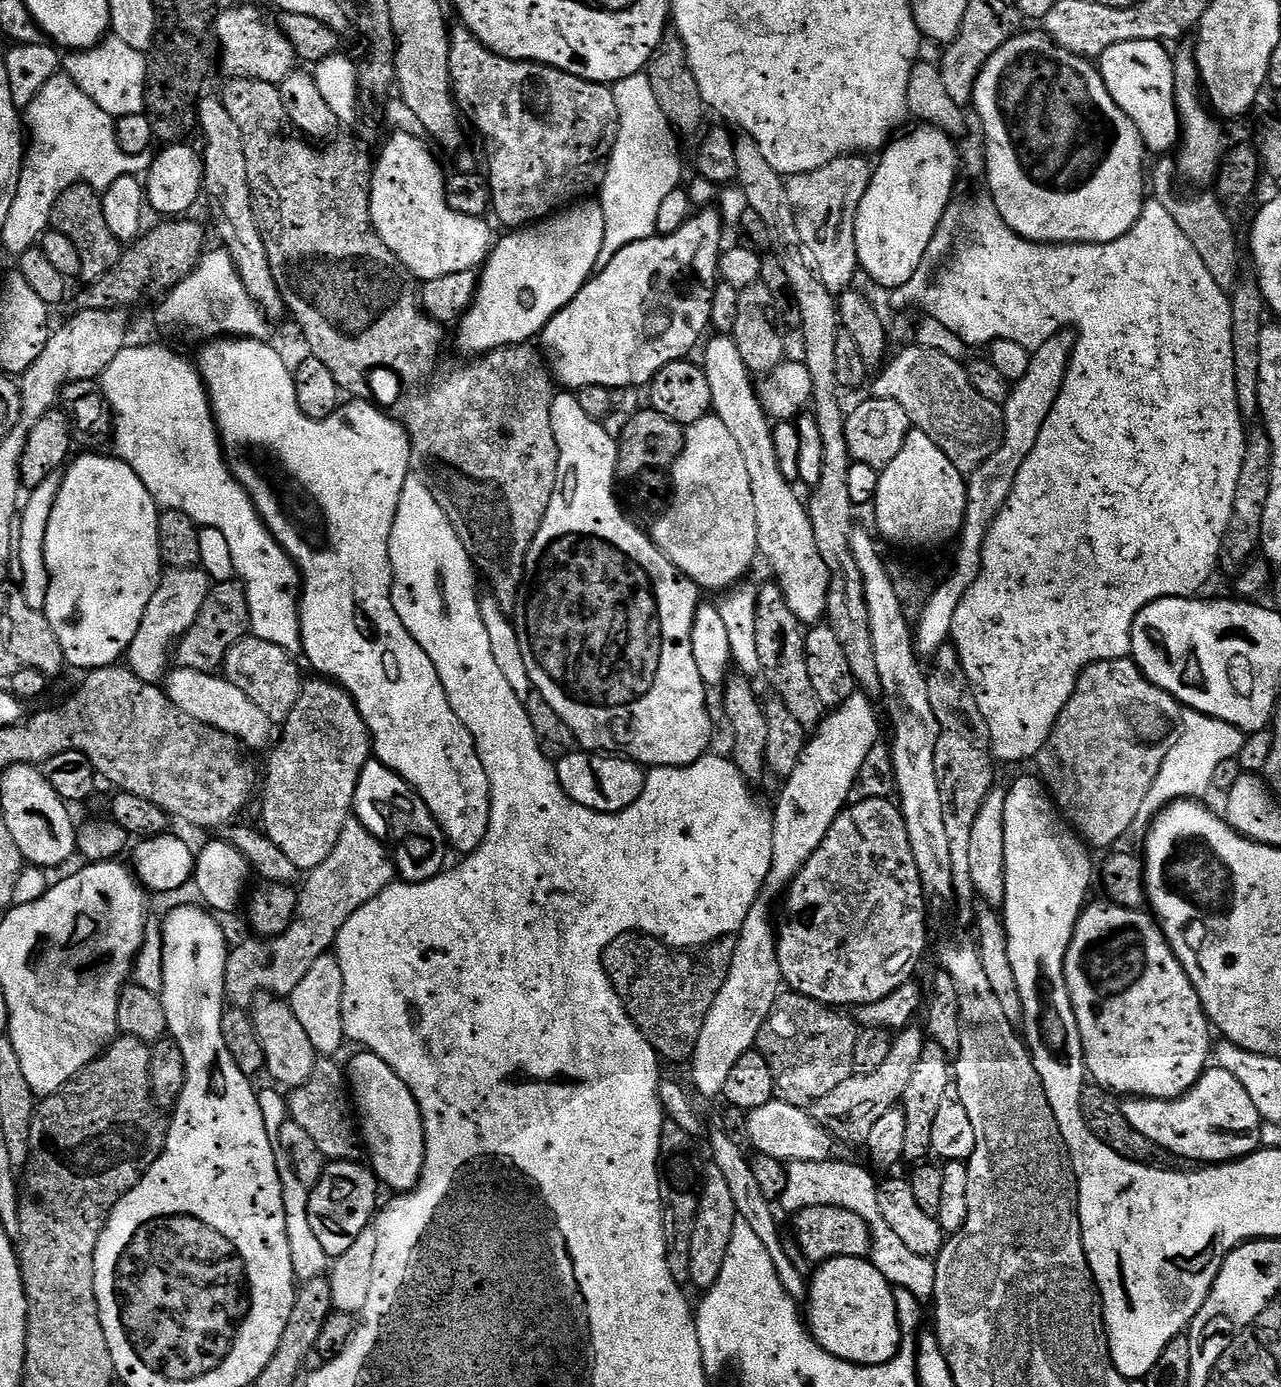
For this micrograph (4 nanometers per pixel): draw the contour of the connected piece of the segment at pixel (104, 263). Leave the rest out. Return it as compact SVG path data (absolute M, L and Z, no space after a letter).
M81 182L72 184L61 194L53 206L51 227L57 232L66 234L66 238L70 238L70 242L78 246L78 254L82 258L80 276L86 278L85 281L97 280L120 260L121 241L114 234L110 234L110 226L106 226L101 193L89 184Z

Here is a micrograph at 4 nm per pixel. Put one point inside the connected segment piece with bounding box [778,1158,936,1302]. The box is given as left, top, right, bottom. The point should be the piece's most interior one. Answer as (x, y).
(833, 1182)

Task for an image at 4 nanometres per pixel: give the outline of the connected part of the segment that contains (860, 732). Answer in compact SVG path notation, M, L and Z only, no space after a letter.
M857 690L842 706L831 709L821 719L819 728L811 733L810 739L805 743L804 752L800 755L798 766L783 781L784 789L780 792L780 801L774 807L772 818L772 865L770 874L764 883L764 891L760 899L754 902L750 914L746 914L746 922L740 927L735 937L736 949L734 958L730 962L730 974L718 990L718 998L714 998L714 1006L710 1006L710 1014L706 1014L706 1022L702 1026L702 1034L698 1034L698 1046L694 1050L690 1067L692 1067L692 1084L704 1096L719 1097L726 1086L726 1077L742 1054L753 1051L756 1039L762 1030L762 1022L770 1014L774 1002L779 998L782 991L782 977L778 966L778 954L776 953L777 929L774 927L774 916L772 920L772 899L783 893L788 885L800 871L802 866L818 850L818 846L826 838L834 818L838 818L840 811L849 803L848 795L858 778L858 770L862 770L862 762L866 762L866 754L881 739L880 720L876 717L875 708L866 700L863 691Z

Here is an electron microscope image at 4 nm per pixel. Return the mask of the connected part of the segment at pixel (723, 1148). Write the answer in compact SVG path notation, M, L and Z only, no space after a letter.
M721 1128L714 1130L710 1136L710 1150L708 1149L708 1154L711 1163L718 1166L718 1170L722 1171L726 1182L729 1183L729 1191L733 1195L737 1217L749 1223L754 1229L754 1234L757 1234L758 1238L765 1243L766 1250L769 1251L770 1258L774 1261L774 1268L778 1271L778 1278L782 1282L783 1289L795 1300L805 1299L807 1297L807 1279L802 1272L796 1270L796 1266L792 1264L785 1252L785 1241L783 1236L780 1236L778 1222L774 1214L775 1207L766 1198L762 1190L759 1189L759 1183L755 1179L749 1157L729 1141Z

